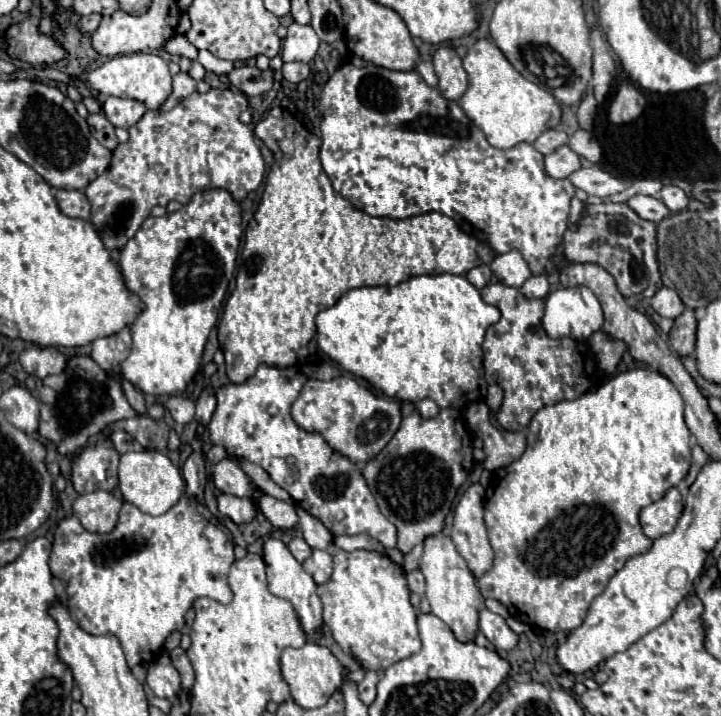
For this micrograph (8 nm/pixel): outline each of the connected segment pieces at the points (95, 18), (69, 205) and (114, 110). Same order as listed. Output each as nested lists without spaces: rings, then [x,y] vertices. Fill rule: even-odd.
[[[95,13],[85,15],[85,17],[81,17],[81,31],[93,33],[99,27],[99,23],[101,23],[101,15],[95,15]]]
[[[57,189],[55,191],[55,199],[57,199],[57,205],[59,209],[69,215],[69,217],[79,217],[79,219],[89,219],[89,211],[91,211],[91,205],[89,205],[89,199],[85,197],[83,191],[67,191],[67,189]]]
[[[107,97],[103,103],[103,111],[105,117],[115,125],[115,127],[123,127],[129,129],[131,125],[135,125],[143,113],[147,111],[147,107],[135,99],[119,99],[119,97]]]

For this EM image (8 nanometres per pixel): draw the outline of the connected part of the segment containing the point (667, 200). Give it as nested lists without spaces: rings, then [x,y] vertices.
[[[665,185],[659,195],[661,195],[661,201],[671,211],[683,211],[687,207],[687,203],[689,203],[689,197],[685,195],[685,191],[679,189],[679,187],[675,187],[675,185]]]

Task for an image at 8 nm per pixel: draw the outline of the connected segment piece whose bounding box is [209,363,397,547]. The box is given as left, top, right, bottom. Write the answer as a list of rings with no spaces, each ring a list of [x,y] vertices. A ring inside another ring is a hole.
[[[307,363],[285,369],[259,365],[255,375],[245,383],[223,385],[217,391],[217,411],[209,423],[211,443],[223,445],[229,455],[261,465],[297,505],[303,505],[333,535],[367,533],[385,547],[395,547],[397,531],[381,515],[357,465],[331,449],[321,435],[303,435],[301,427],[291,418],[291,406],[305,381],[311,377],[327,379],[331,375],[331,371],[317,371],[317,367],[307,367]]]

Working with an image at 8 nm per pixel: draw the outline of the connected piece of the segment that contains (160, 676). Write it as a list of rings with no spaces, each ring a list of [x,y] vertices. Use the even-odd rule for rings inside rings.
[[[161,653],[147,669],[147,685],[157,697],[173,699],[181,689],[181,679],[167,653]]]

